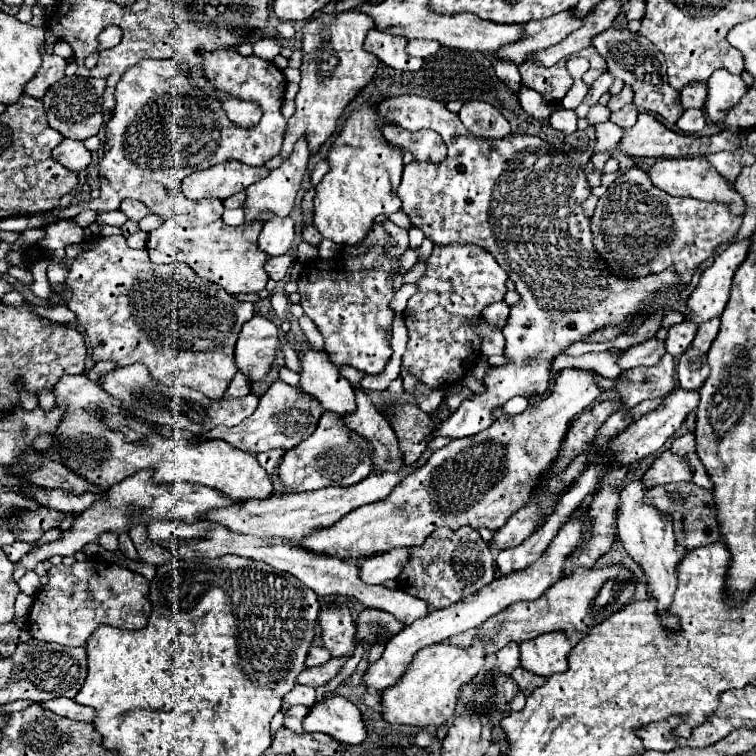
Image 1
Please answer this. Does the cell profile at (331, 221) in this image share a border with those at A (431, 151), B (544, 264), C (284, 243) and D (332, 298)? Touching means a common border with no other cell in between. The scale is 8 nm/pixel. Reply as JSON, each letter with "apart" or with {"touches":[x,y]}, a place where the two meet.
{"A":{"touches":[382,135]},"B":{"touches":[397,188]},"C":"apart","D":{"touches":[367,234]}}

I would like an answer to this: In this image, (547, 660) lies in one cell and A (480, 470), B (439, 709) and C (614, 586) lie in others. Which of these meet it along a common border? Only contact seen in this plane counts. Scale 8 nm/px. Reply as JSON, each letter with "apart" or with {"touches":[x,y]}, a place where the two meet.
{"A":"apart","B":"apart","C":{"touches":[540,635]}}

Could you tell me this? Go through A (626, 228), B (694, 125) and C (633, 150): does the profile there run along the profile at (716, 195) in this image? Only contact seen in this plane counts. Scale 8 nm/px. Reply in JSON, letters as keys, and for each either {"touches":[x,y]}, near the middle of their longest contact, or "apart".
{"A":{"touches":[691,197]},"B":"apart","C":{"touches":[680,157]}}

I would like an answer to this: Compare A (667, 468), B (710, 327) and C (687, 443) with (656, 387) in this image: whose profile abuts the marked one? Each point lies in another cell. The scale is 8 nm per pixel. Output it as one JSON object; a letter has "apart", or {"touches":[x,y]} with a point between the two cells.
{"A":"apart","B":"apart","C":"apart"}

